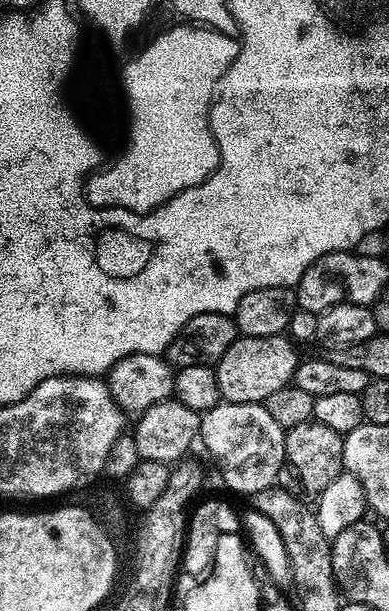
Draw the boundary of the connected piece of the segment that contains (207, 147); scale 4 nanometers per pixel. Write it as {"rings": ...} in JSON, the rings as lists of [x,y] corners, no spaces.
{"rings":[[[191,24],[186,30],[172,32],[160,38],[132,68],[128,70],[128,88],[134,104],[134,148],[132,156],[124,156],[116,170],[96,178],[90,186],[90,198],[96,204],[126,204],[147,212],[160,206],[160,200],[168,194],[178,195],[190,187],[200,186],[220,164],[220,144],[215,133],[206,127],[204,112],[210,94],[210,84],[228,66],[228,62],[240,54],[240,44],[222,38],[222,30],[198,28]]]}

